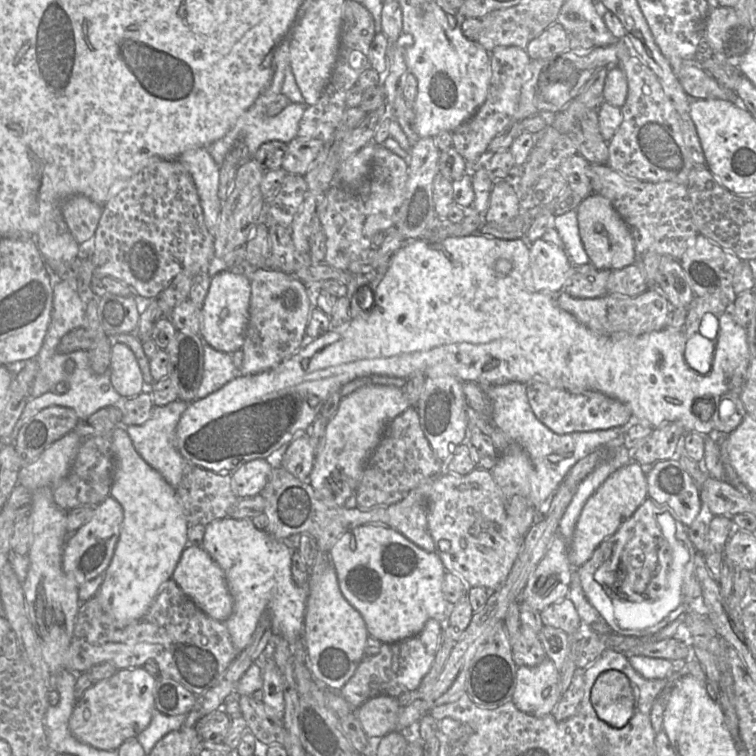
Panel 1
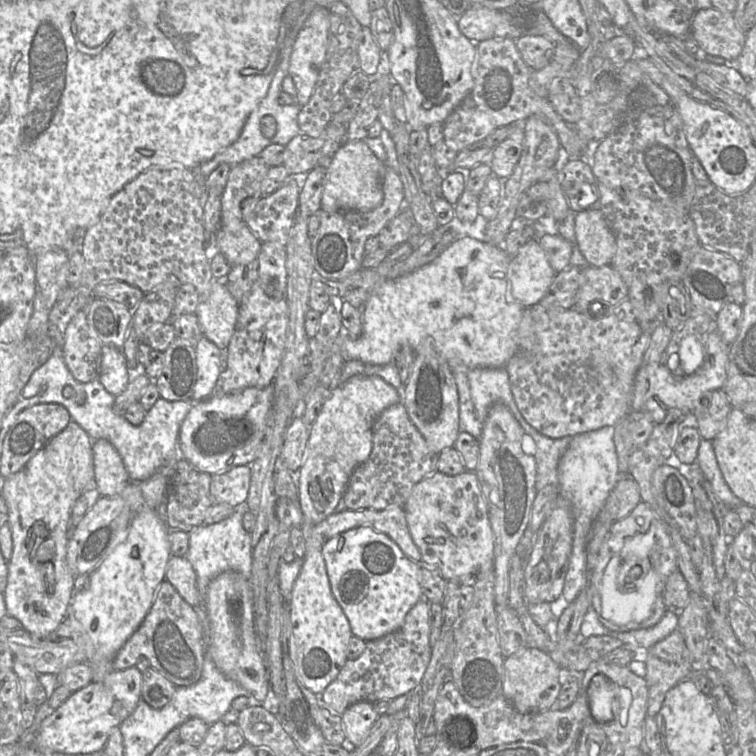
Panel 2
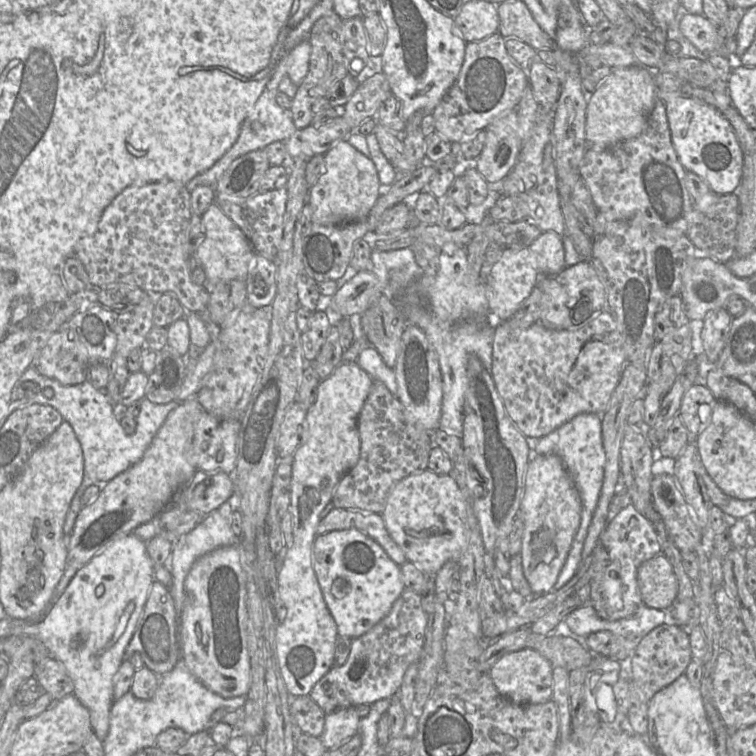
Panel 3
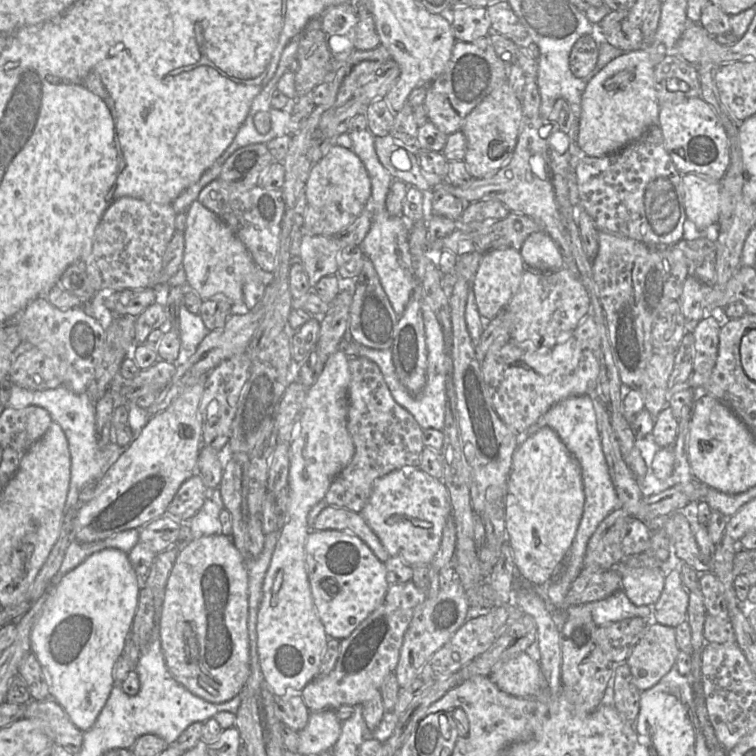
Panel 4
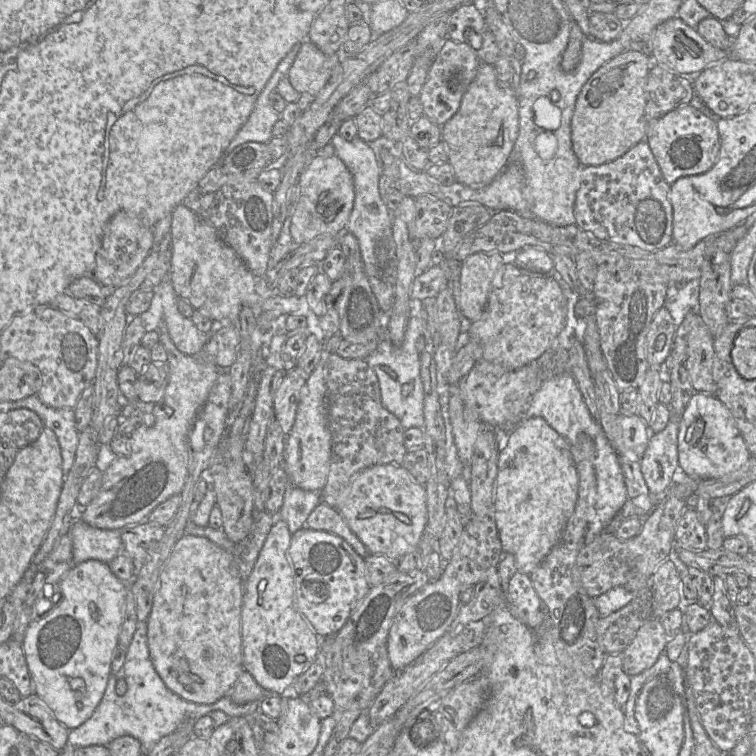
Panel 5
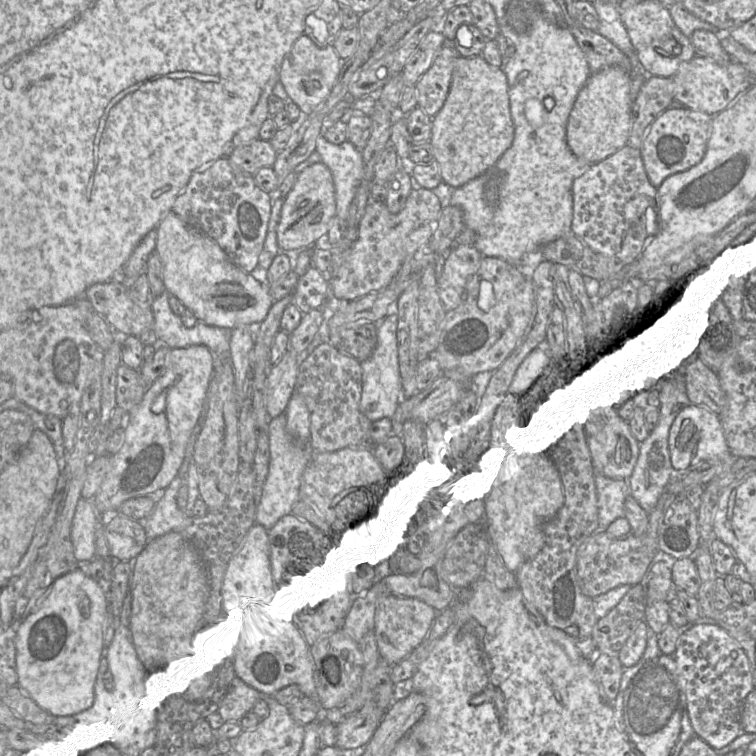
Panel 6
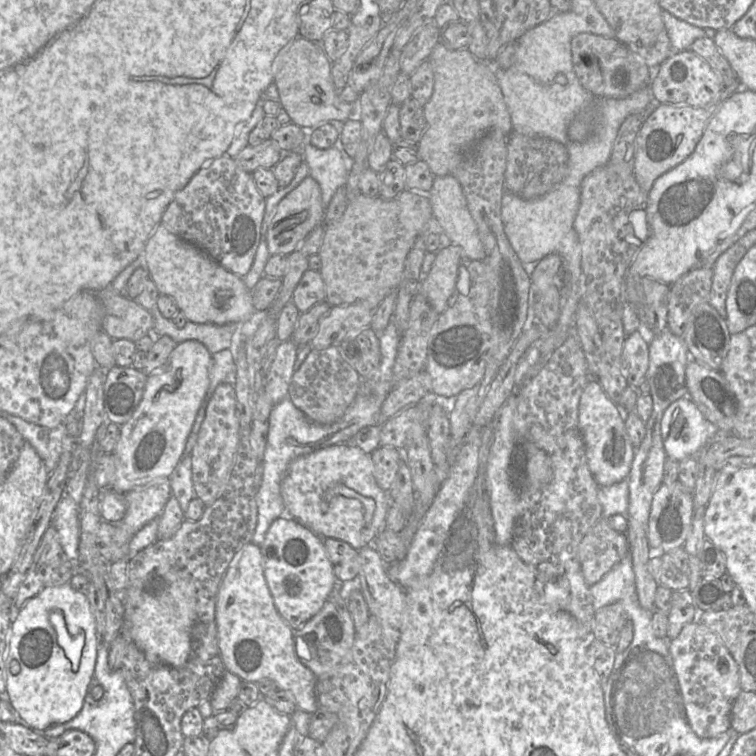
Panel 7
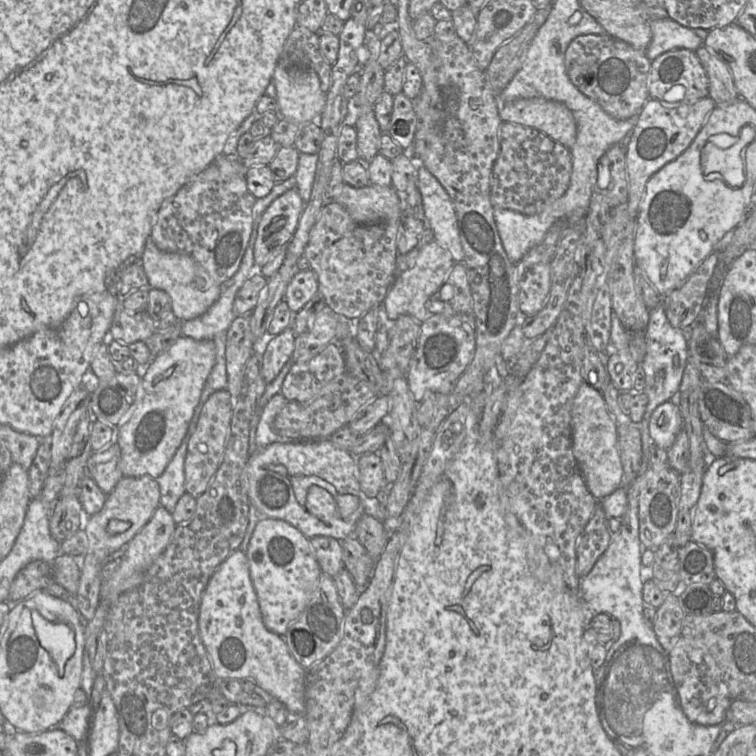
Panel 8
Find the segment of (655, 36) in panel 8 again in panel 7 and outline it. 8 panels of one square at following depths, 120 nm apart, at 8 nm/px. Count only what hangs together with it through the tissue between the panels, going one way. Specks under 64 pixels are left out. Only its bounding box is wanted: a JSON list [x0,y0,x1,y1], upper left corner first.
[662,10,716,53]

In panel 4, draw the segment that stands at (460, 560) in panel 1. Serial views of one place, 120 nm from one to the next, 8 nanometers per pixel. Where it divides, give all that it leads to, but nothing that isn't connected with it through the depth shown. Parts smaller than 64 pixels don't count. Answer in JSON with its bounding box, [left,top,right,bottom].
[360,468,451,566]

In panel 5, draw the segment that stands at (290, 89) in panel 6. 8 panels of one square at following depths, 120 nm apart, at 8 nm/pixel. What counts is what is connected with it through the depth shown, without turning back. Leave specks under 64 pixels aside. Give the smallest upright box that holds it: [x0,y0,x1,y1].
[287,40,342,96]

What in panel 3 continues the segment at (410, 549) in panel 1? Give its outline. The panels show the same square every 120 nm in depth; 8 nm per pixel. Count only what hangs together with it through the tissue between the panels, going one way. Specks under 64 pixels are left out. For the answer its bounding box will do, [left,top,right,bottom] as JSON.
[313,528,405,638]

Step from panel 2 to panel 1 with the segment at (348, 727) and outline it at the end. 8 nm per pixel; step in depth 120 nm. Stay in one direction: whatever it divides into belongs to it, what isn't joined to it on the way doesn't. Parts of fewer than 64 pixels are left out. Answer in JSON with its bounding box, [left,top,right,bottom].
[355,695,400,737]

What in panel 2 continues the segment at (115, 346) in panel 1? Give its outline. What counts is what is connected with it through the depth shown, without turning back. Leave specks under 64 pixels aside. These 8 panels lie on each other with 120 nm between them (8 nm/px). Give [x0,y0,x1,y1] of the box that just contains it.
[98,345,132,396]

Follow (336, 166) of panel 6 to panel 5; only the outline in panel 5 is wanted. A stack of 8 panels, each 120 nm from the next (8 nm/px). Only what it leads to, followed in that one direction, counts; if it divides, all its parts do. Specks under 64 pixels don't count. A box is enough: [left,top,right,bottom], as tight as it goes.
[331,133,396,313]

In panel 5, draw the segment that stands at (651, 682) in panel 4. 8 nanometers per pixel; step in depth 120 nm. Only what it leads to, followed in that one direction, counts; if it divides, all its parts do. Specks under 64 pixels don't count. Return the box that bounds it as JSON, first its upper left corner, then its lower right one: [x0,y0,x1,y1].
[621,617,668,676]

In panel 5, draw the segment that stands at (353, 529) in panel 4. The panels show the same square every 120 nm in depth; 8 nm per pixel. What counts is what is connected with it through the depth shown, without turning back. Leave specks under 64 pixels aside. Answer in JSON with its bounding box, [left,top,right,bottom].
[305,502,369,556]

